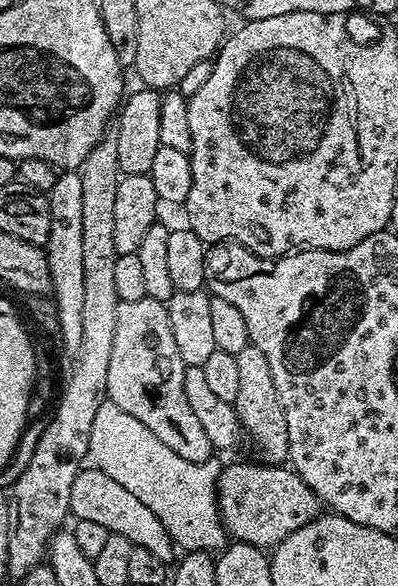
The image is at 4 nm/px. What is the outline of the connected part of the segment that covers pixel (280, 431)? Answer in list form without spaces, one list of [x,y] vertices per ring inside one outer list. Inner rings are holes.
[[[248,345],[235,355],[235,364],[239,374],[239,395],[233,400],[237,417],[241,420],[244,436],[253,440],[255,448],[261,452],[260,460],[265,463],[281,463],[289,456],[289,440],[287,439],[287,415],[283,415],[283,403],[279,399],[279,391],[275,387],[275,379],[271,375],[271,366],[267,363],[267,355],[259,351],[259,347]]]

